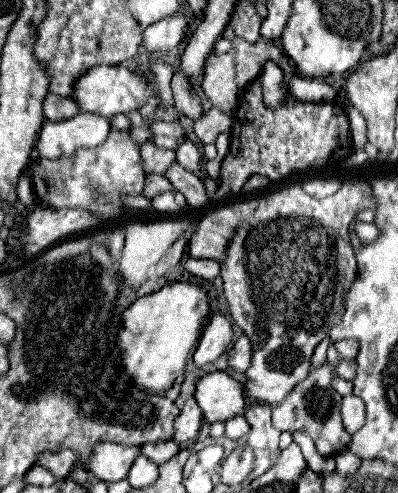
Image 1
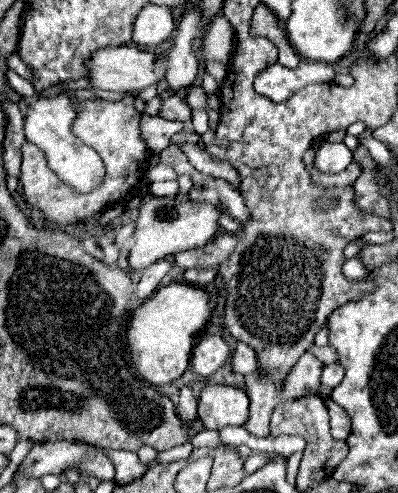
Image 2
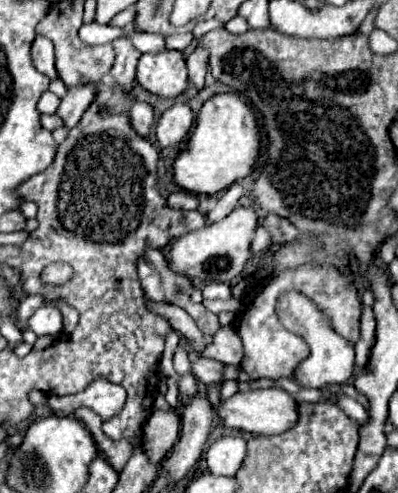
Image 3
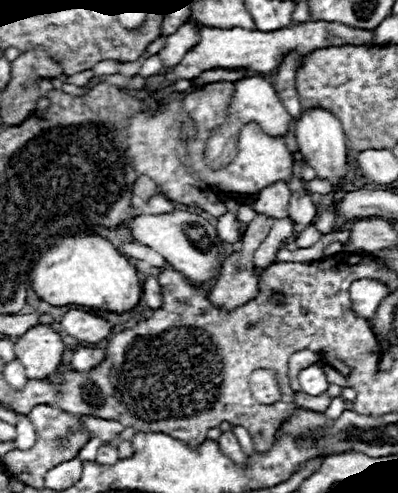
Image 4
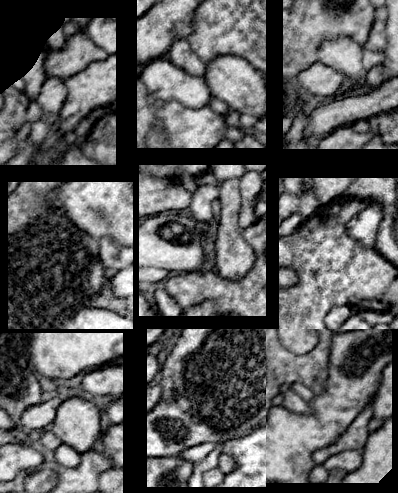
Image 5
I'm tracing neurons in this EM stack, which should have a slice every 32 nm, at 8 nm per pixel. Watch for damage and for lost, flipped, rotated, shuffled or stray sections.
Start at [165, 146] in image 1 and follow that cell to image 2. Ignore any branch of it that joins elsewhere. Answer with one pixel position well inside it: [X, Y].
[175, 108]

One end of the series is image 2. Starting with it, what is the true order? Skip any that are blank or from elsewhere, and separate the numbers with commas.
2, 3, 4, 5, 1

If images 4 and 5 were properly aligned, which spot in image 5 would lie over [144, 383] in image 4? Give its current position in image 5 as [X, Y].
[211, 395]

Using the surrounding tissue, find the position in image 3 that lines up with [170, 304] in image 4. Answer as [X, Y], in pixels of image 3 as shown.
[167, 214]

